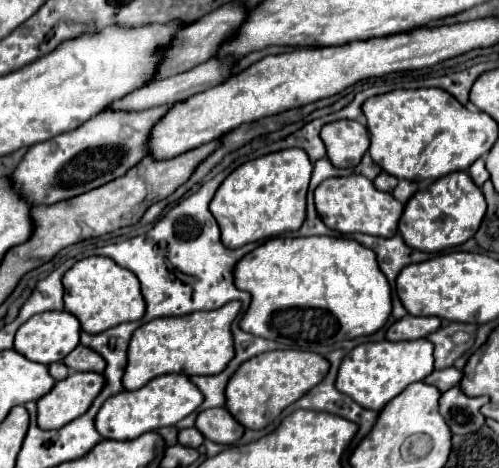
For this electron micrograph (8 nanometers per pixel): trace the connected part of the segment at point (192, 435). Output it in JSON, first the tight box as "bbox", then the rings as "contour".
{"bbox":[177,427,203,447],"contour":[[[191,427],[191,429],[181,429],[179,431],[179,435],[177,435],[177,441],[181,443],[181,445],[185,445],[185,447],[199,447],[201,443],[203,443],[203,435],[195,429],[195,427]]]}

